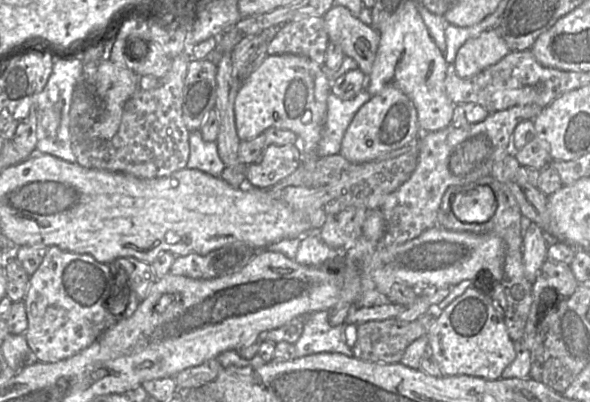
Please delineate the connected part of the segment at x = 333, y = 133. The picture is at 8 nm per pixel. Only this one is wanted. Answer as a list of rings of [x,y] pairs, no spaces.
[[[365,75],[363,89],[352,99],[342,100],[332,92],[327,97],[326,120],[317,146],[320,157],[339,154],[343,135],[359,108],[372,96],[365,90],[368,76]]]

